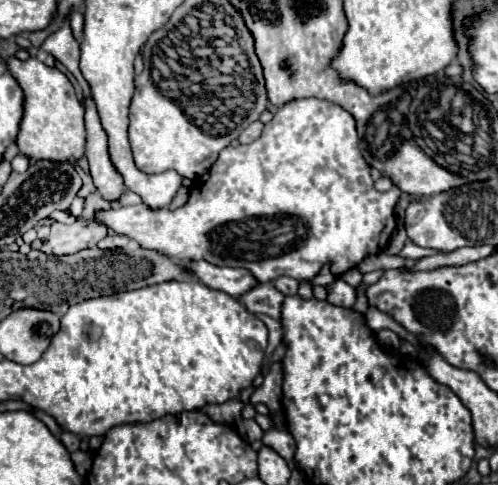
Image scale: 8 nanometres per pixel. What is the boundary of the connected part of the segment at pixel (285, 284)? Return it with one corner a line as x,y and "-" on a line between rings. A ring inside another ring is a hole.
280,276
280,278
276,278
272,284
274,284
284,296
294,296
294,294
298,292
298,286
300,286
298,280
288,278
288,276

